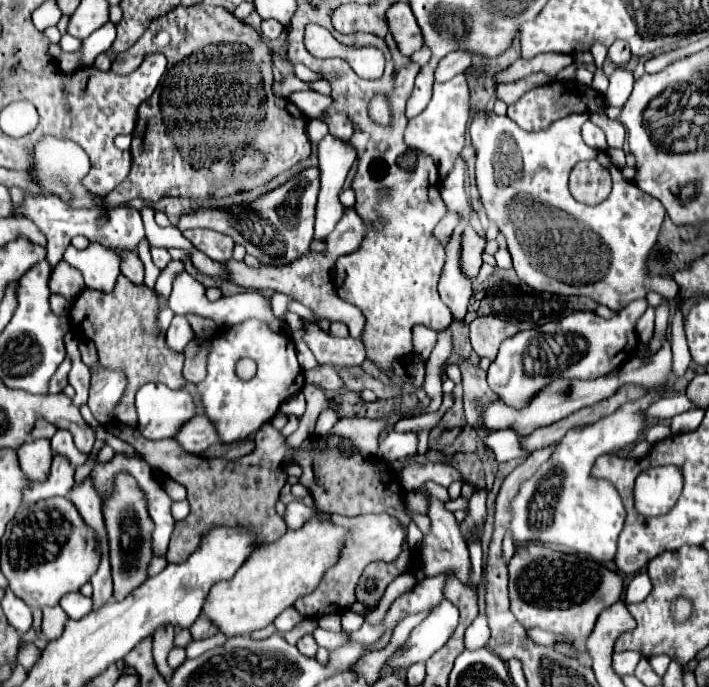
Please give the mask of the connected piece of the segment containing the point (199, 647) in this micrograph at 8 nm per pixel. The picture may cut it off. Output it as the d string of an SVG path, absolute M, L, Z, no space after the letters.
M218 633L218 635L212 637L212 639L190 641L188 647L186 647L186 657L188 657L188 659L196 659L196 657L200 657L202 653L206 653L208 649L212 649L212 647L216 647L216 645L220 645L220 643L224 643L224 641L226 641L226 637L224 637L222 633Z

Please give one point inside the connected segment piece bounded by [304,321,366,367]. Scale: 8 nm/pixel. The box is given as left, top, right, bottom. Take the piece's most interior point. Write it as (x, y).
(337, 352)

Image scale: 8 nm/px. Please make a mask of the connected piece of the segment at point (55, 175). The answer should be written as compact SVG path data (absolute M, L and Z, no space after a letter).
M44 137L38 145L36 145L36 155L34 155L34 175L40 183L40 187L46 193L52 195L60 195L60 199L70 201L76 207L84 207L84 205L94 205L90 191L82 187L80 179L88 173L90 169L90 161L88 155L82 151L80 145L72 143L72 141L62 141L62 139L54 139L54 137Z

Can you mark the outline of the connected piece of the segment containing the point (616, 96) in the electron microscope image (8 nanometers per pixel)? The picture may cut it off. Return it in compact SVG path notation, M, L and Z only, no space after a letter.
M616 67L610 75L610 87L604 93L606 97L606 105L624 105L628 95L632 93L632 85L634 85L634 73L628 67Z

